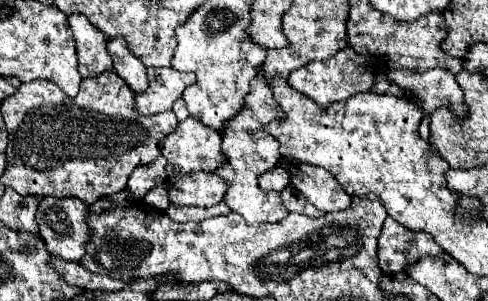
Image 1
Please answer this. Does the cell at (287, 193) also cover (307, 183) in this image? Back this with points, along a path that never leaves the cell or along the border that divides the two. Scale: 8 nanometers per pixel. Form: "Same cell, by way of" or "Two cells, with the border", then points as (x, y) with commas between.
Two cells, with the border (289, 185), (296, 188), (296, 190), (298, 190), (298, 192), (301, 192), (312, 204), (314, 204), (316, 208), (323, 210), (325, 213)

